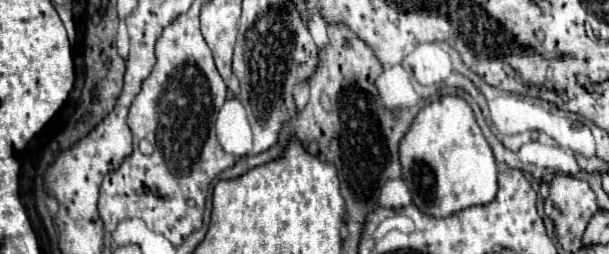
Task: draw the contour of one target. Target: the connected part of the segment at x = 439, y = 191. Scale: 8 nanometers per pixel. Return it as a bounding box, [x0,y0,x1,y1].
[399,95,497,217]

